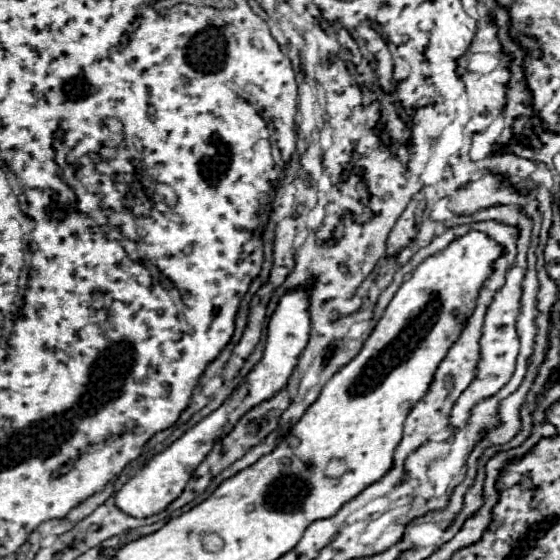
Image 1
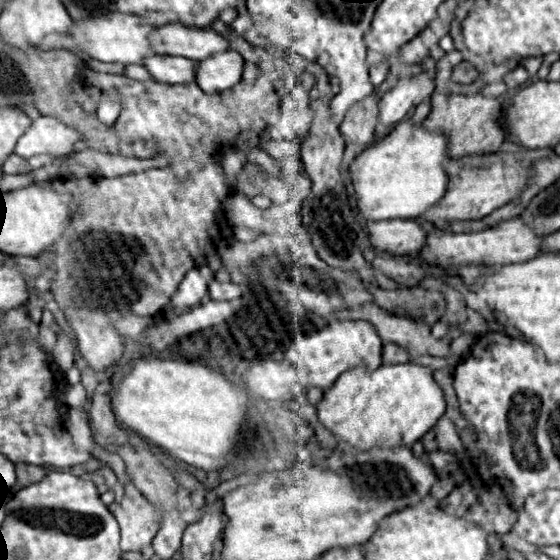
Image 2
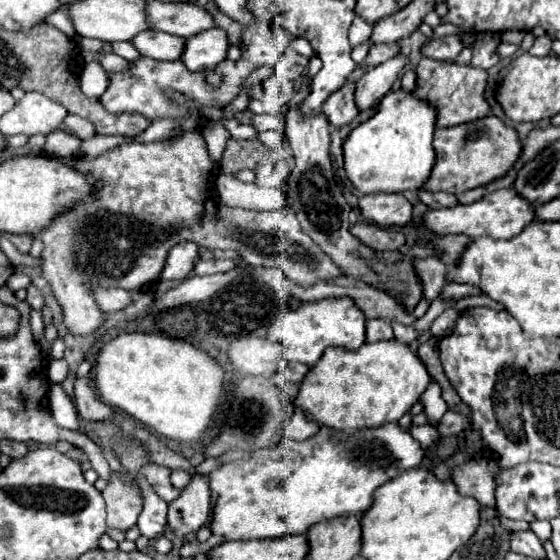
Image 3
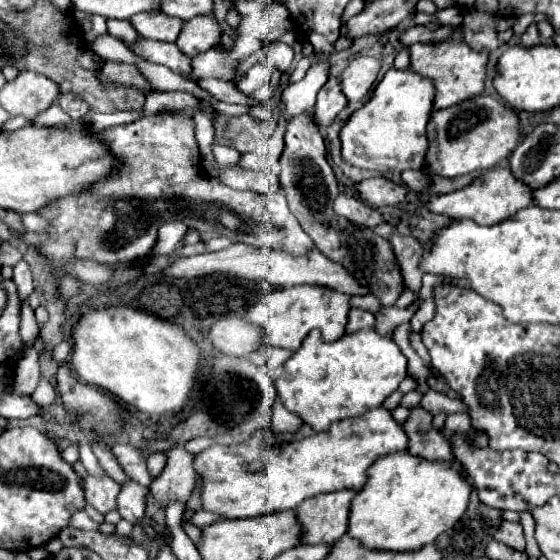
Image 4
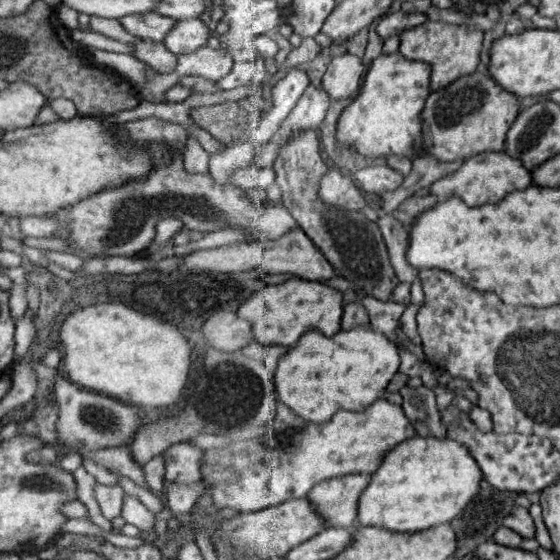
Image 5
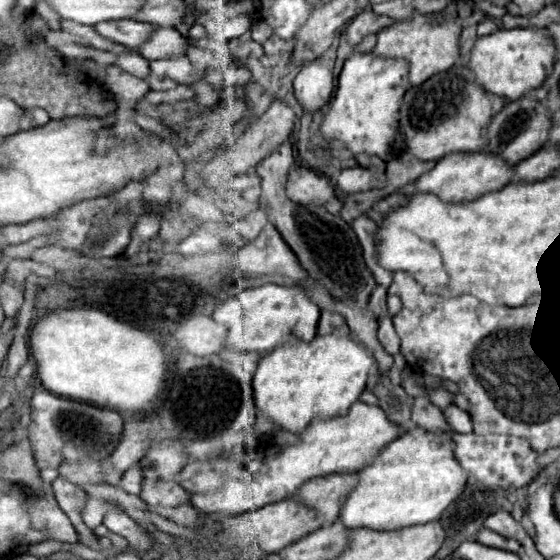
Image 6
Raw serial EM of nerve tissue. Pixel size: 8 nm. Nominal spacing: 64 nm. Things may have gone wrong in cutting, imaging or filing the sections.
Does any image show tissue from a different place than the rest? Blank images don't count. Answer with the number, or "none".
1

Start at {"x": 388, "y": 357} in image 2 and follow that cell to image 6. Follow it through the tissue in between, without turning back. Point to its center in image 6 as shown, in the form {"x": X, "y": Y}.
{"x": 330, "y": 324}

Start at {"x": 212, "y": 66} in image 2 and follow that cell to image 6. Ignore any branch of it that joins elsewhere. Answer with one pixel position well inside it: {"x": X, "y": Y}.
{"x": 167, "y": 43}

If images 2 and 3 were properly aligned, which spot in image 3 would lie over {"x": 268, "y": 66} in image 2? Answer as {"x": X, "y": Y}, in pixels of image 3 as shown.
{"x": 252, "y": 41}

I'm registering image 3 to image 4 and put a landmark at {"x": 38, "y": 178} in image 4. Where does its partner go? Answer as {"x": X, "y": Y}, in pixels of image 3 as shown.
{"x": 50, "y": 202}

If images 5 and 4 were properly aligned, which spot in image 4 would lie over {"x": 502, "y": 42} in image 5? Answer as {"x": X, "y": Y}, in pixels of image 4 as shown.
{"x": 517, "y": 58}

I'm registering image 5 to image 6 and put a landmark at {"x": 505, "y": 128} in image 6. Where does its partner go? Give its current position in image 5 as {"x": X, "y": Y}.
{"x": 532, "y": 128}

